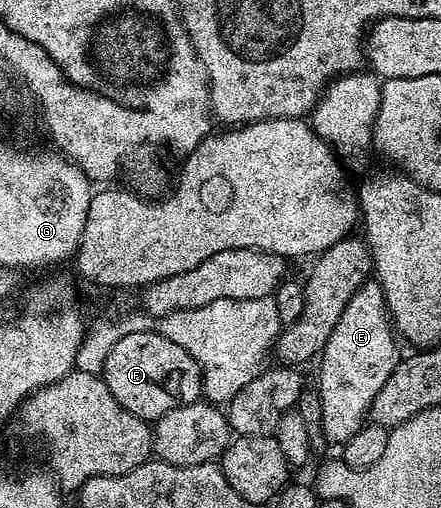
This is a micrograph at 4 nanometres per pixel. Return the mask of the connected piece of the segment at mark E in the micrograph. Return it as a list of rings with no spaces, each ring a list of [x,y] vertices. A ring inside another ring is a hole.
[[[375,280],[363,282],[350,296],[346,312],[334,324],[330,340],[326,340],[323,350],[318,355],[320,362],[320,408],[322,420],[320,426],[329,443],[342,444],[354,436],[365,425],[372,409],[374,396],[382,390],[382,384],[396,367],[397,335],[394,333],[388,305],[384,303],[384,289]]]

